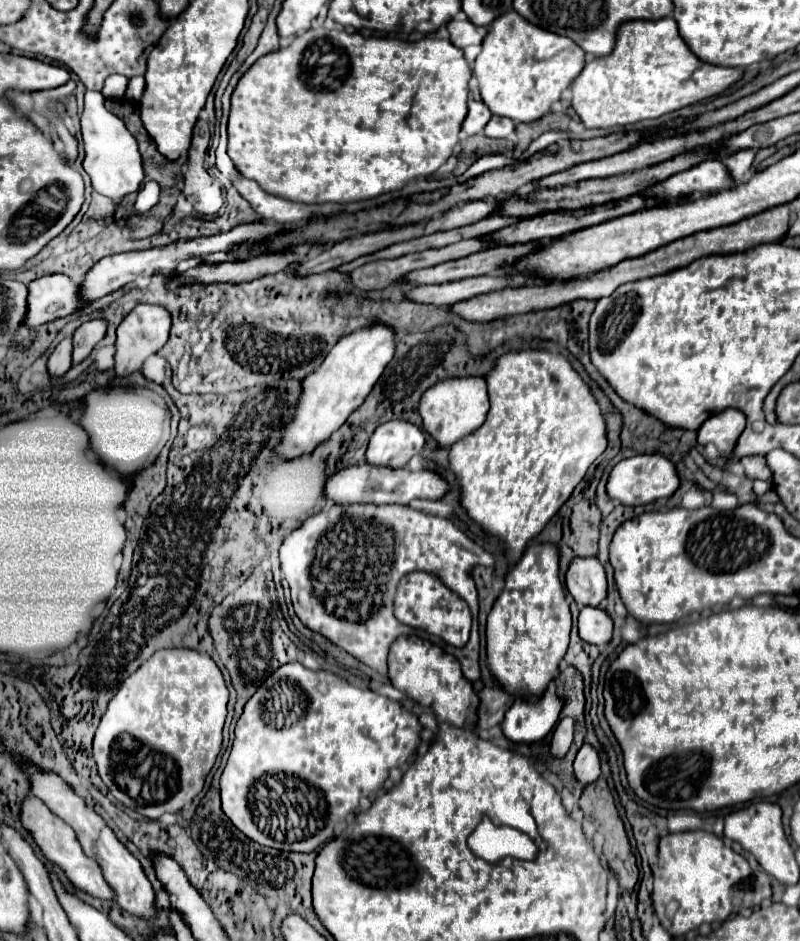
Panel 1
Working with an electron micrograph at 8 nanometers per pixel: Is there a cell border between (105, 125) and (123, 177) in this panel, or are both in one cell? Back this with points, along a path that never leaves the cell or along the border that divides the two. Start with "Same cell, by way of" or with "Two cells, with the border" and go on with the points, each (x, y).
Same cell, by way of (111, 155)

